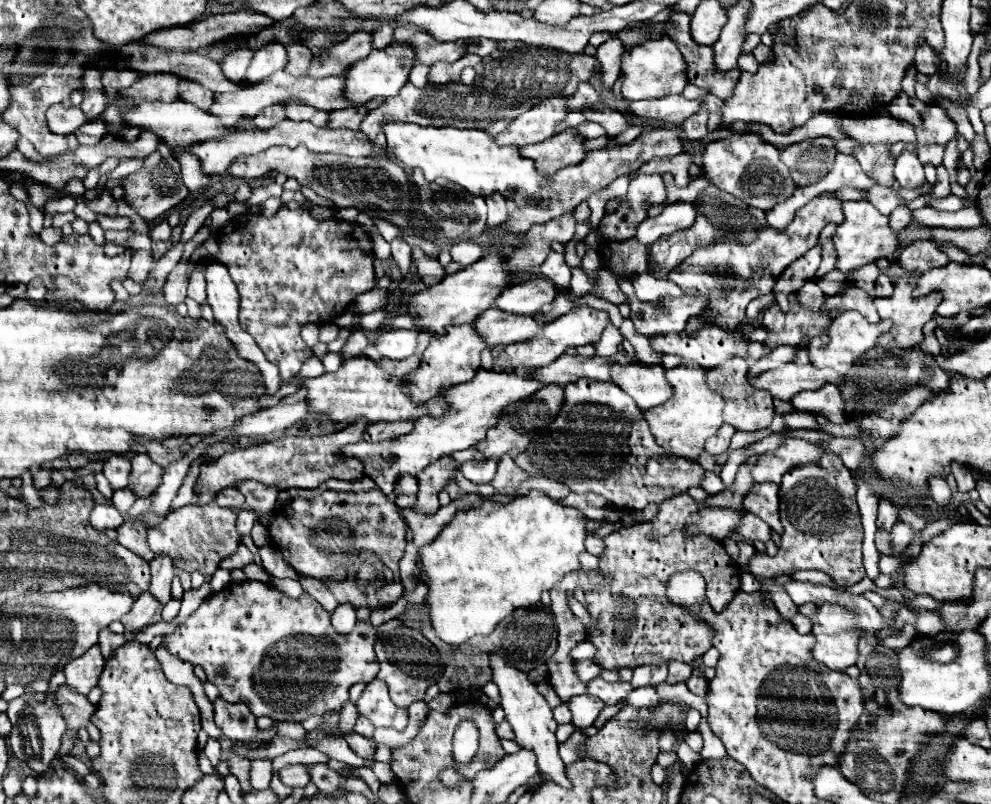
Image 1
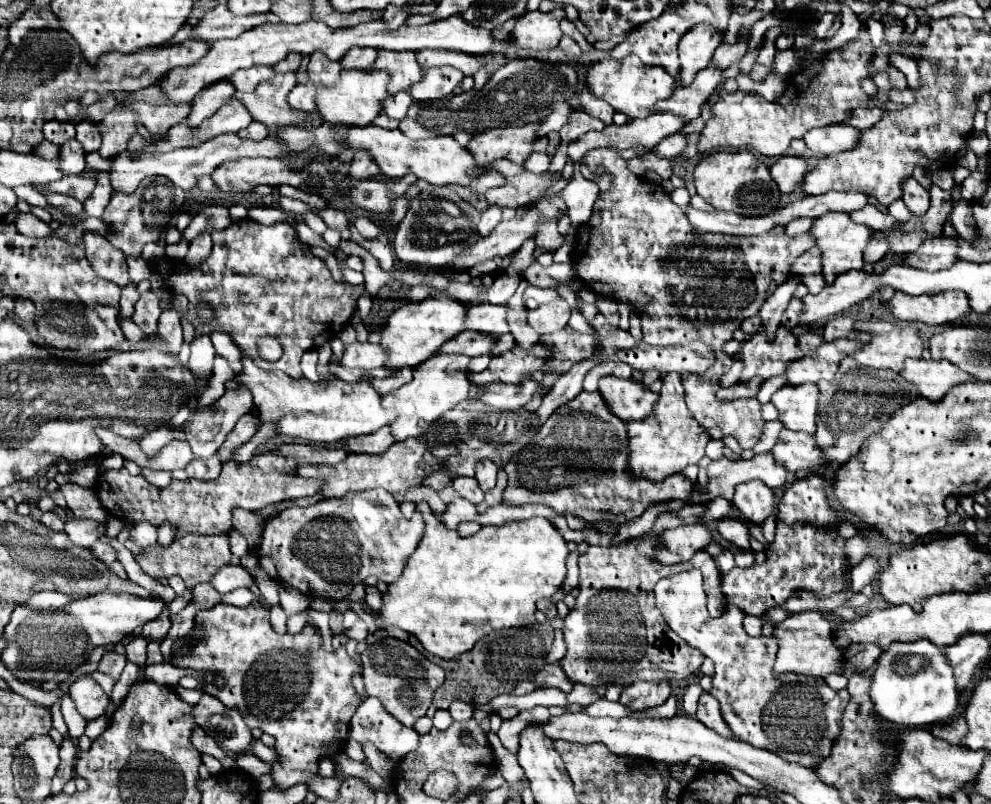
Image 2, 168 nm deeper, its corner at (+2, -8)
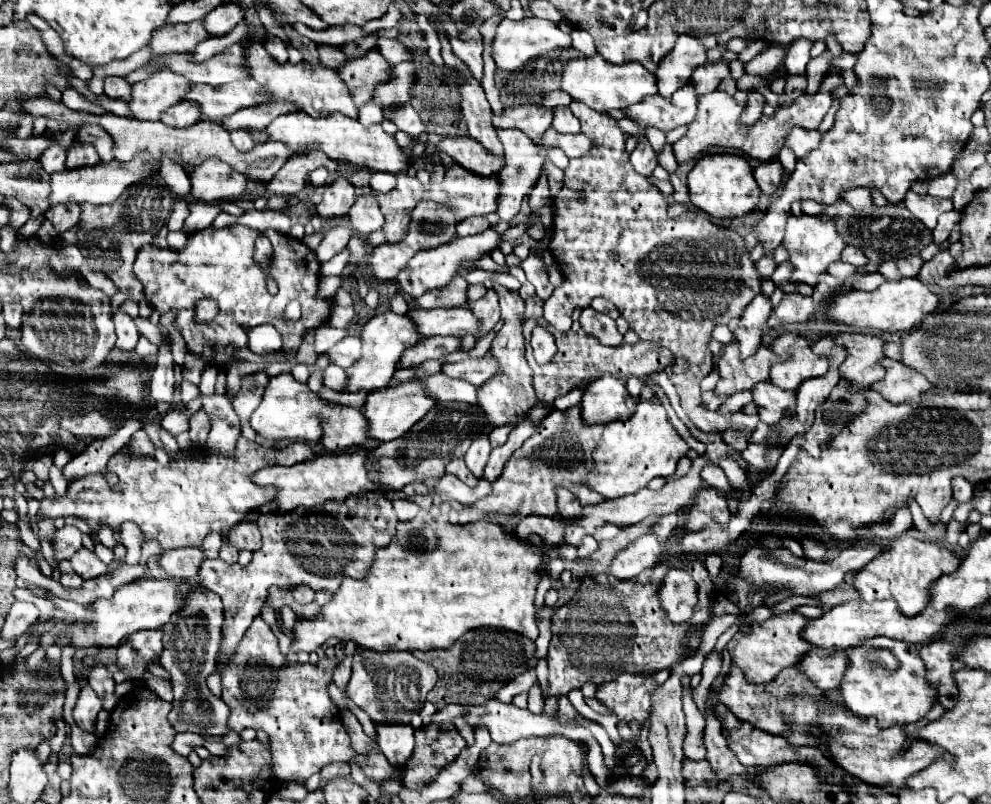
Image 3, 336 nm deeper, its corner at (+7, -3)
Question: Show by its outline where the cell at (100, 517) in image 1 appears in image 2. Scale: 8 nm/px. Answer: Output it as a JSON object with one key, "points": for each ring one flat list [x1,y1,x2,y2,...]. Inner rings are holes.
{"points":[[68,521,66,523,66,535,70,537,70,541,78,547,84,547,84,549,90,549,94,541,100,539,100,535,104,533,106,525,100,525,100,523,94,523,94,521]]}

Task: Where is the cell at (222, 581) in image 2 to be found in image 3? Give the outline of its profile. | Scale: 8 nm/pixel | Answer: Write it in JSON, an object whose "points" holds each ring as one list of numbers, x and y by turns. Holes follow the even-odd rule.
{"points":[[366,492,365,497,358,501,357,496,349,496,343,502,327,502,337,506,351,506,355,502,362,502,359,506,377,506,377,520,365,520,365,518,353,518,355,526,359,530,359,542,353,540,353,536,347,532,347,528,341,524,339,518,329,514,315,514,307,512,305,508,297,508,285,514,259,514,259,530,261,530,261,548,253,554,253,560,247,566,239,564,227,564,221,558,205,560,199,568,201,584,205,588,213,590,221,600,225,608,225,622,223,622,223,644,221,644,221,660,225,662,237,648,237,642,241,640,241,634,251,626,251,620,259,616,261,606,267,600,267,590,271,584,281,588,295,588,299,584,313,586,315,590,327,588,335,590,341,584,341,578,365,578,369,568,375,562,375,552,379,548,385,548,391,540,397,538,397,519,393,504,382,492]]}

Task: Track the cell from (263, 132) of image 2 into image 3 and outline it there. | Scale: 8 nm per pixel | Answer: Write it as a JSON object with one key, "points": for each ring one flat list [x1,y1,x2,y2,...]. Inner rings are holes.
{"points":[[233,130,231,132,231,140,233,140,233,144,235,144,235,148,237,150,241,150,241,152,249,152,255,144,253,144,253,138,251,138,251,134,247,132,247,130]]}

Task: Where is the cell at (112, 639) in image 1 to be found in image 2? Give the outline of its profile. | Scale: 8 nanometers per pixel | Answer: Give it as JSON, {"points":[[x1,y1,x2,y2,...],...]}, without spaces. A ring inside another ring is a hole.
{"points":[[108,651,108,653,104,653,104,657,102,657,100,663,98,663,98,671,100,671,100,673,106,673,106,675,110,675,114,681,118,681,124,665,126,665,126,657,124,657,124,655,114,653,114,651]]}

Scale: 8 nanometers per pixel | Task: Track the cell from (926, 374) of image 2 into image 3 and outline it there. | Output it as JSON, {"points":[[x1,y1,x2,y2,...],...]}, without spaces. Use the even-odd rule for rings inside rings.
{"points":[[883,358,881,364,885,366,887,374,871,388,891,402,921,402,921,396,933,388,933,384,923,374,905,366,903,362]]}

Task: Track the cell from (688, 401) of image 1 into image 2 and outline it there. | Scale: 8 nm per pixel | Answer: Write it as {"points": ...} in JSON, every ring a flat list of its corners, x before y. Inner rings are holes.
{"points":[[680,377,664,379,658,403,654,403,654,411,642,421,628,421,626,473,632,479,662,481,674,473,680,473,684,467,698,463,704,455,704,447,708,441,708,433,696,423,684,403,684,389]]}

